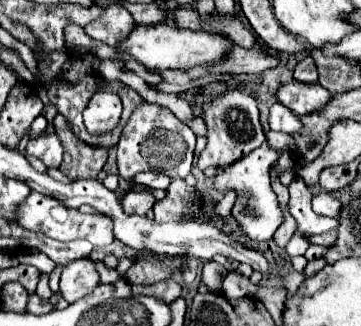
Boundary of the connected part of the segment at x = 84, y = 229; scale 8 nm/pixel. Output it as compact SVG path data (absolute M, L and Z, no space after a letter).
M32 192L20 206L18 206L18 220L28 230L38 230L48 234L50 238L58 240L74 240L74 238L88 238L92 246L104 248L114 240L114 220L108 220L102 214L80 214L74 208L66 208L62 202L48 198L44 194Z

